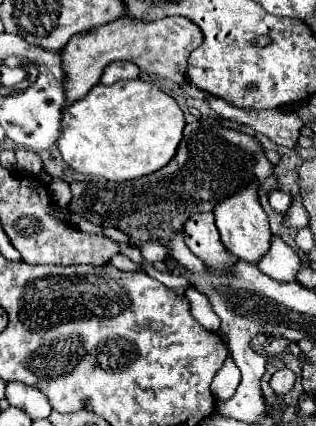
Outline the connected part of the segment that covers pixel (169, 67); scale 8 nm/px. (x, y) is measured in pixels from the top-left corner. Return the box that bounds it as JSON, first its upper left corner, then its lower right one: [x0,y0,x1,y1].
[62,17,202,105]

